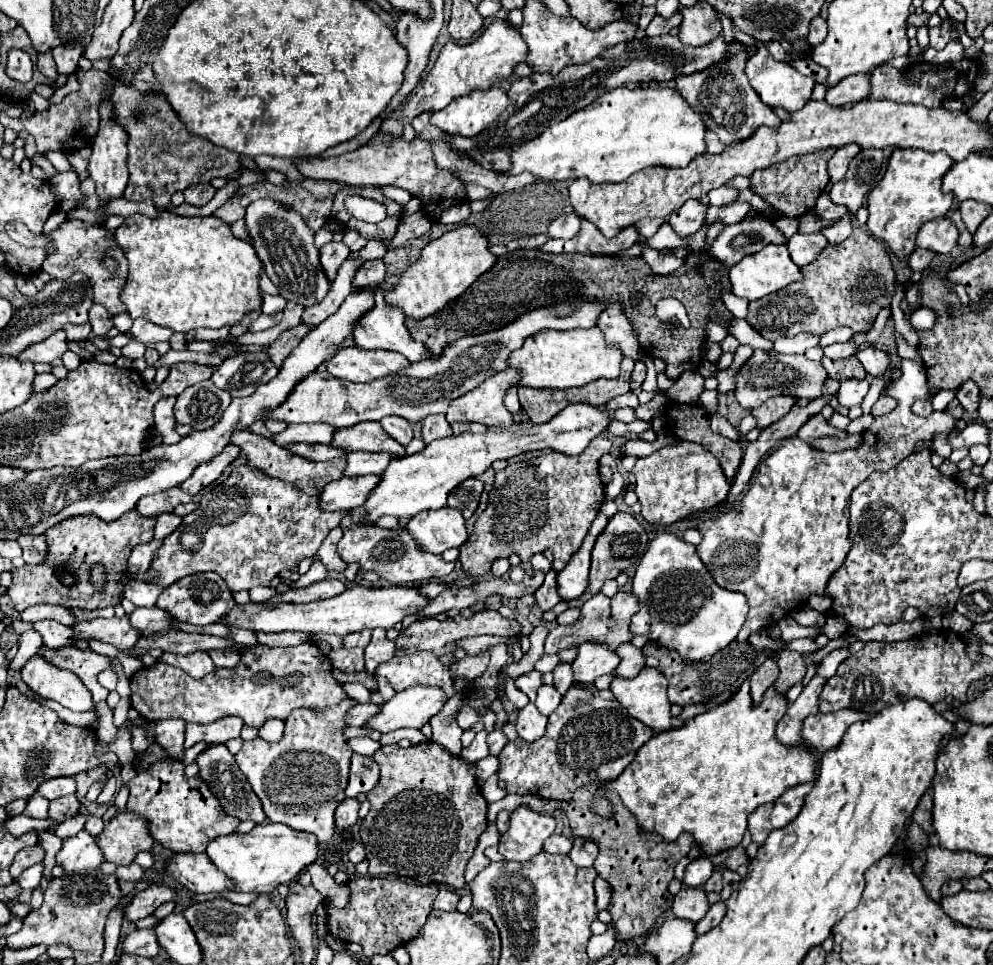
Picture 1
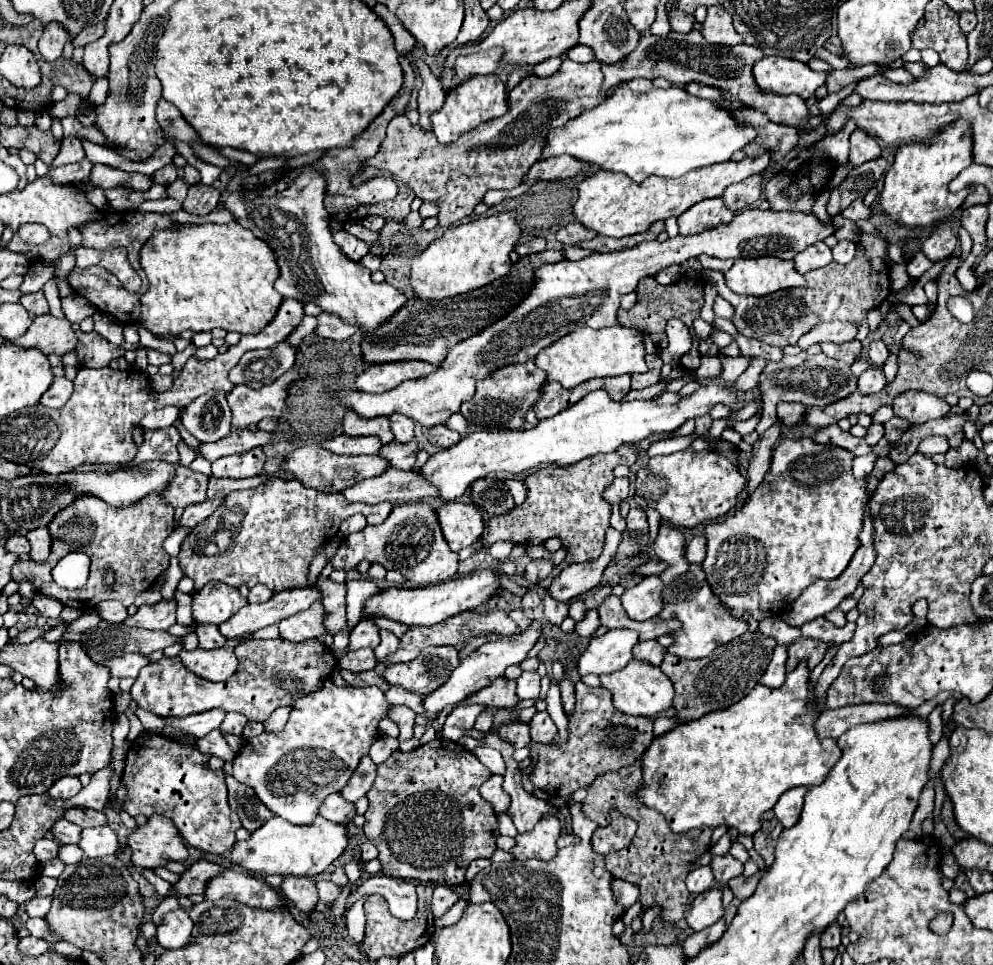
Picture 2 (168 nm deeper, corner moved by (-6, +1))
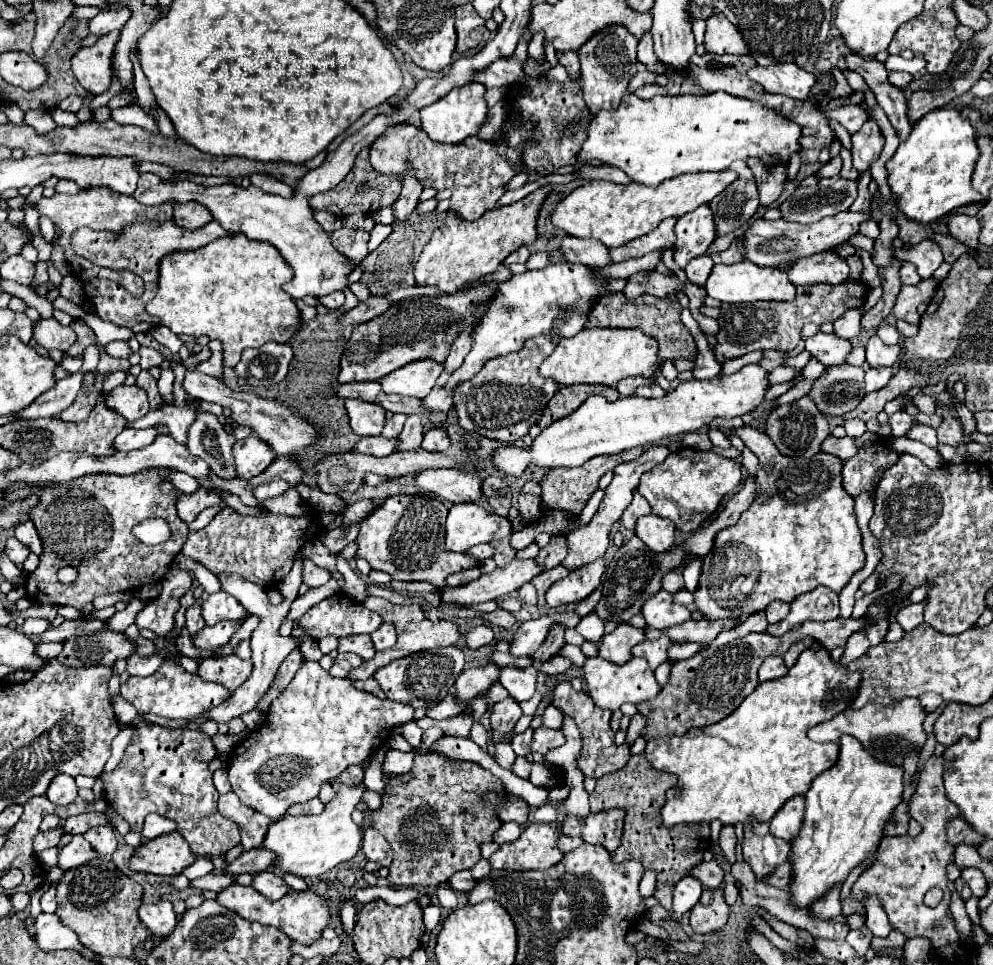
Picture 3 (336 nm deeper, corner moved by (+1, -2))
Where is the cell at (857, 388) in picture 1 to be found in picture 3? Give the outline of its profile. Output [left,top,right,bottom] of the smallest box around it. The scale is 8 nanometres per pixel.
[866,368,894,392]

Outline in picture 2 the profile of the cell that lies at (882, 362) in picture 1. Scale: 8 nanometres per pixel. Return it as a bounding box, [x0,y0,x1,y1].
[867,341,889,367]

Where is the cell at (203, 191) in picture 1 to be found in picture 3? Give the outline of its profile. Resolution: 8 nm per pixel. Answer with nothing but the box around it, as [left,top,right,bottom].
[174,202,212,230]

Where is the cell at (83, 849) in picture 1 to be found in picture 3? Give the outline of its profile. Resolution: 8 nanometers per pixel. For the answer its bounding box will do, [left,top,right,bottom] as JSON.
[82,824,116,856]

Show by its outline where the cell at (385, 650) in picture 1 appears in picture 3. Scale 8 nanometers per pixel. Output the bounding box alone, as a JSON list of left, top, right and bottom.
[370,624,396,650]

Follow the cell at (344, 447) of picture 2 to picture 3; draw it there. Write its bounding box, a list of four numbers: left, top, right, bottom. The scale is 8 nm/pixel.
[354,434,400,456]

